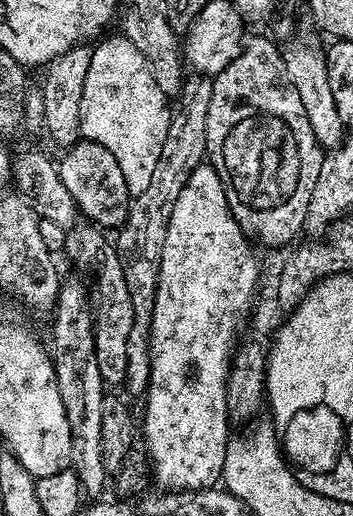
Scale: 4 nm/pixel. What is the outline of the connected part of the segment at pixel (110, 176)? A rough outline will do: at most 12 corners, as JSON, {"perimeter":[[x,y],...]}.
{"perimeter":[[77,141],[58,167],[79,213],[119,229],[132,197],[114,154]]}

